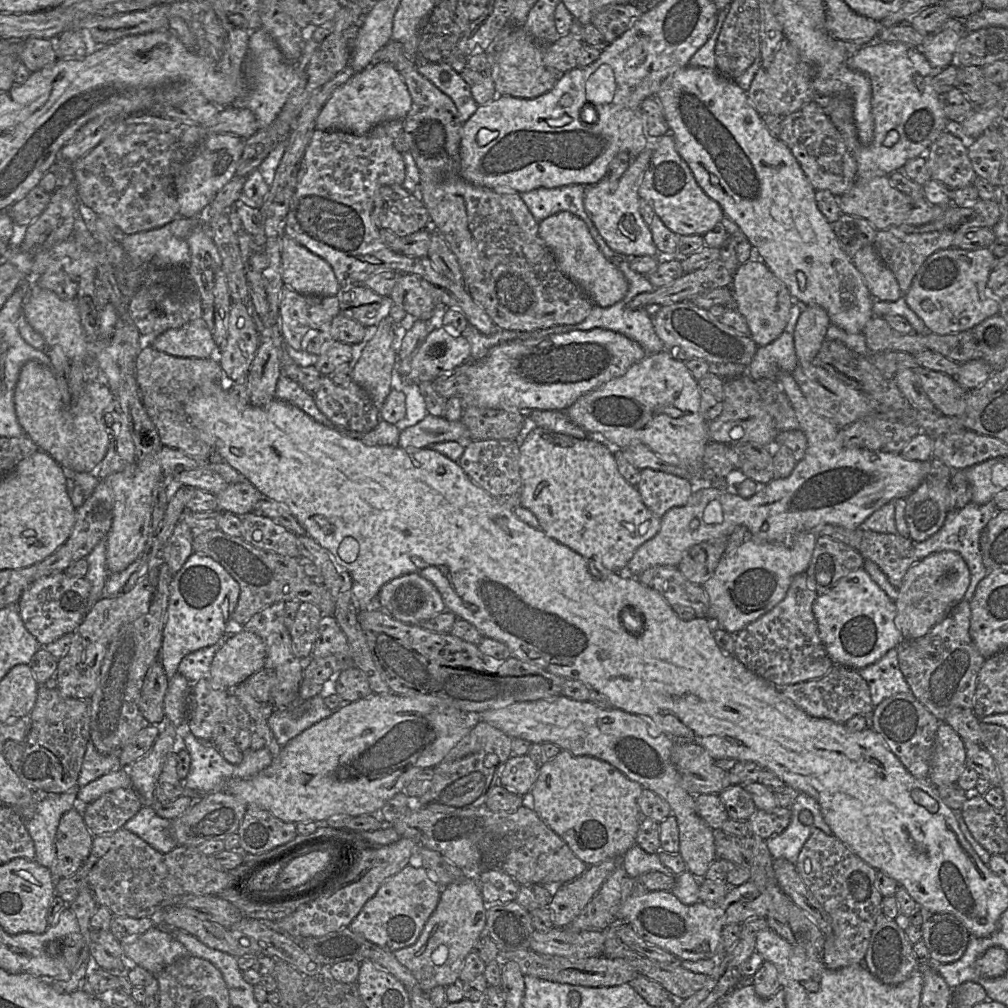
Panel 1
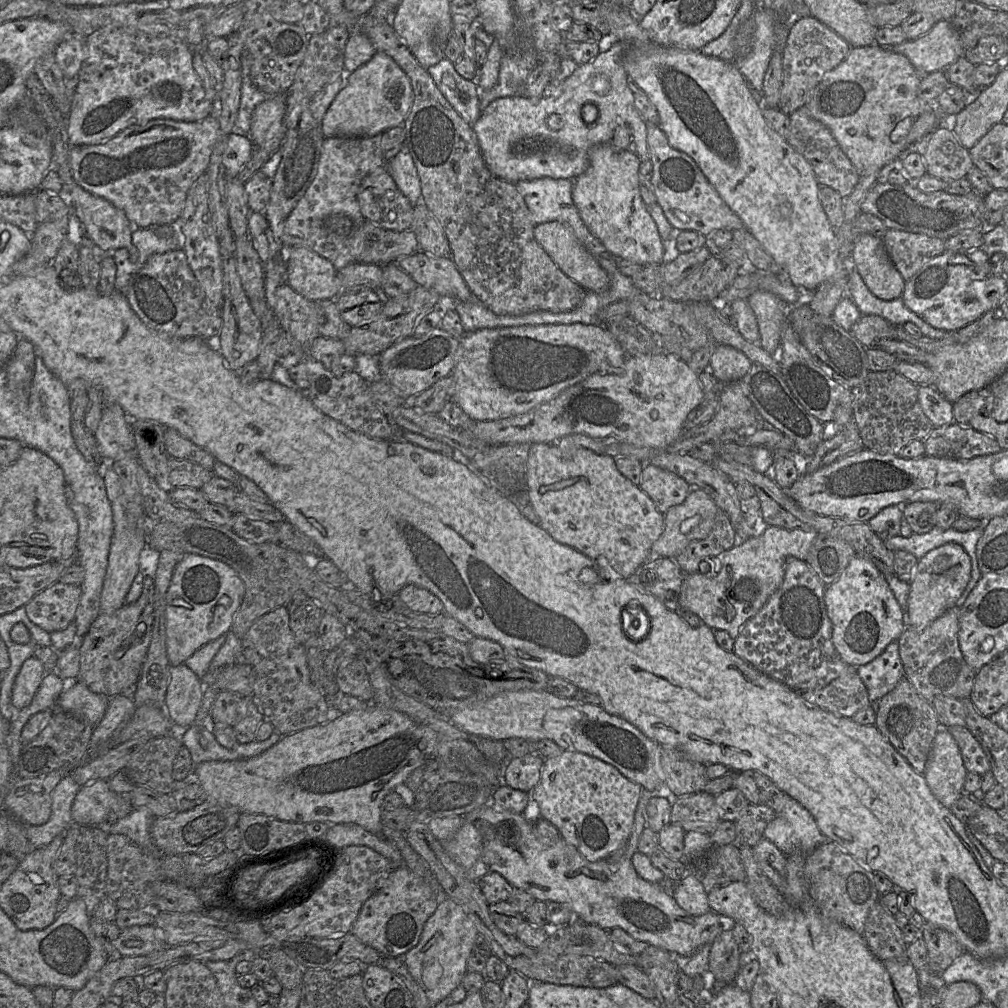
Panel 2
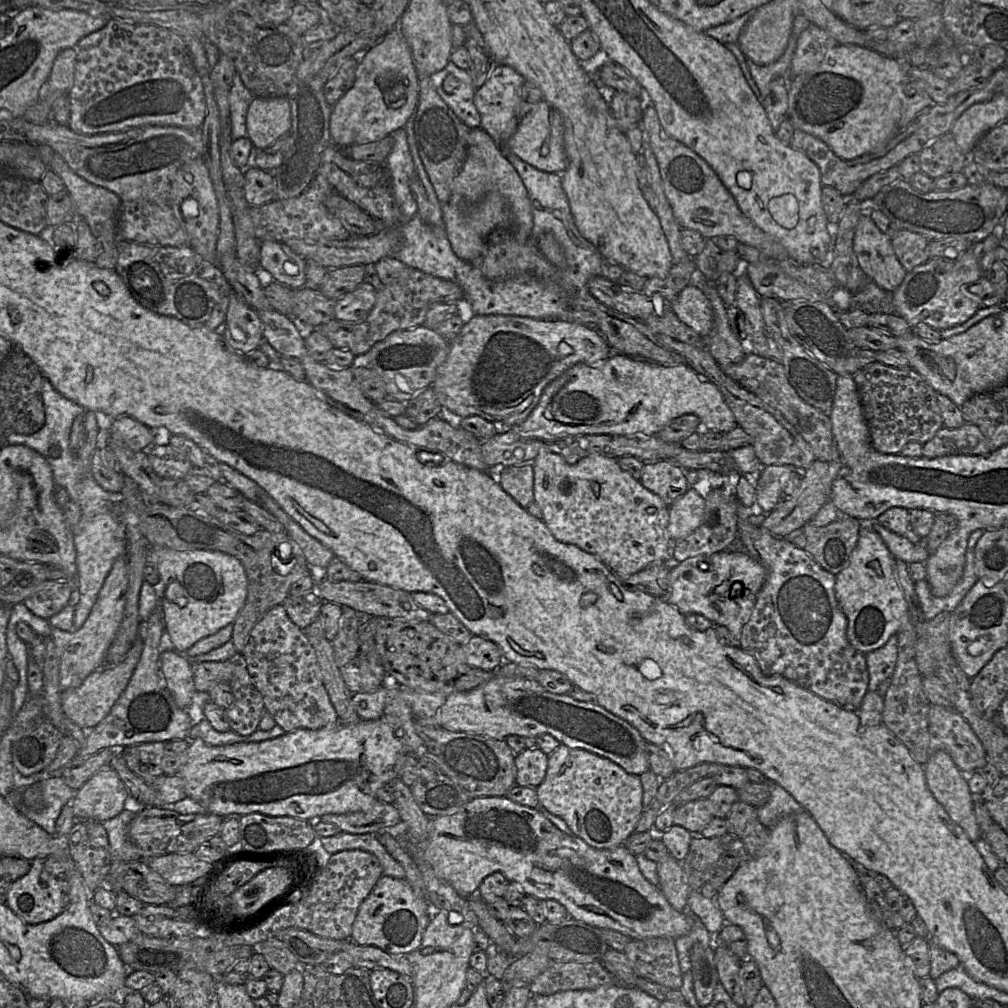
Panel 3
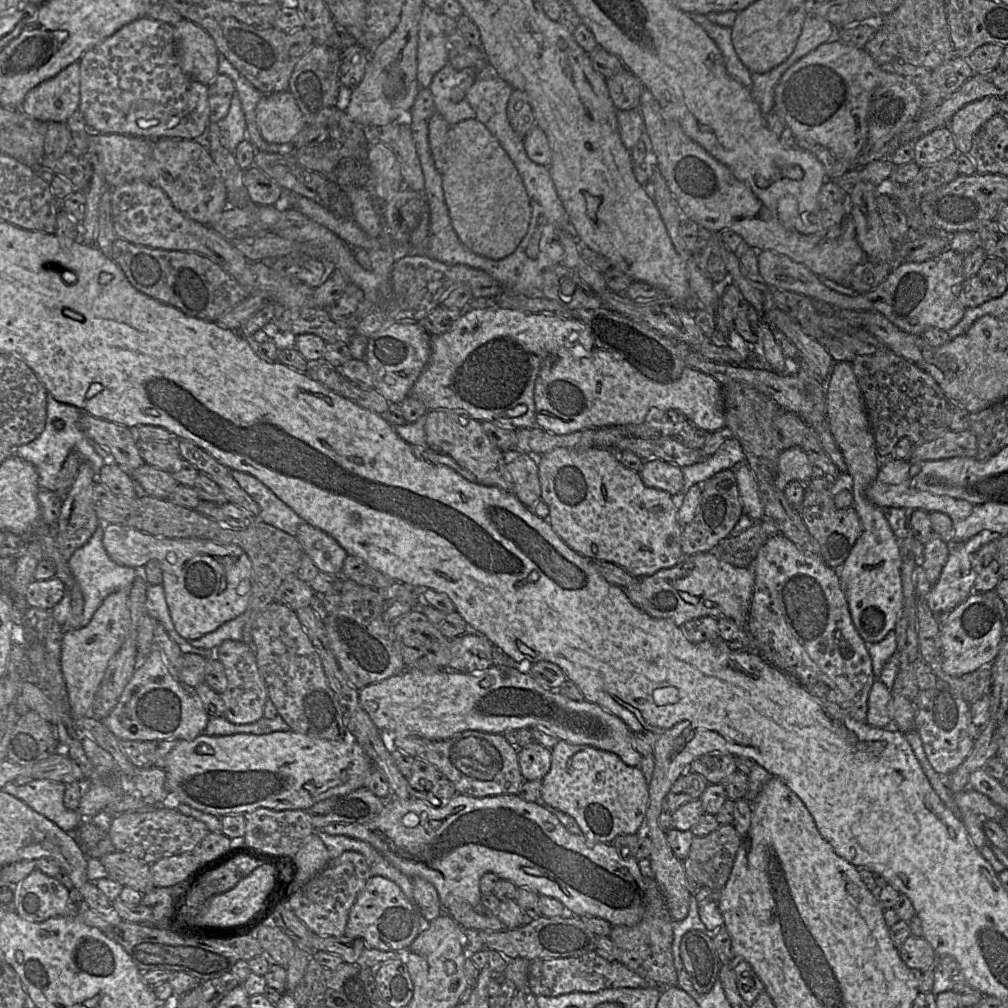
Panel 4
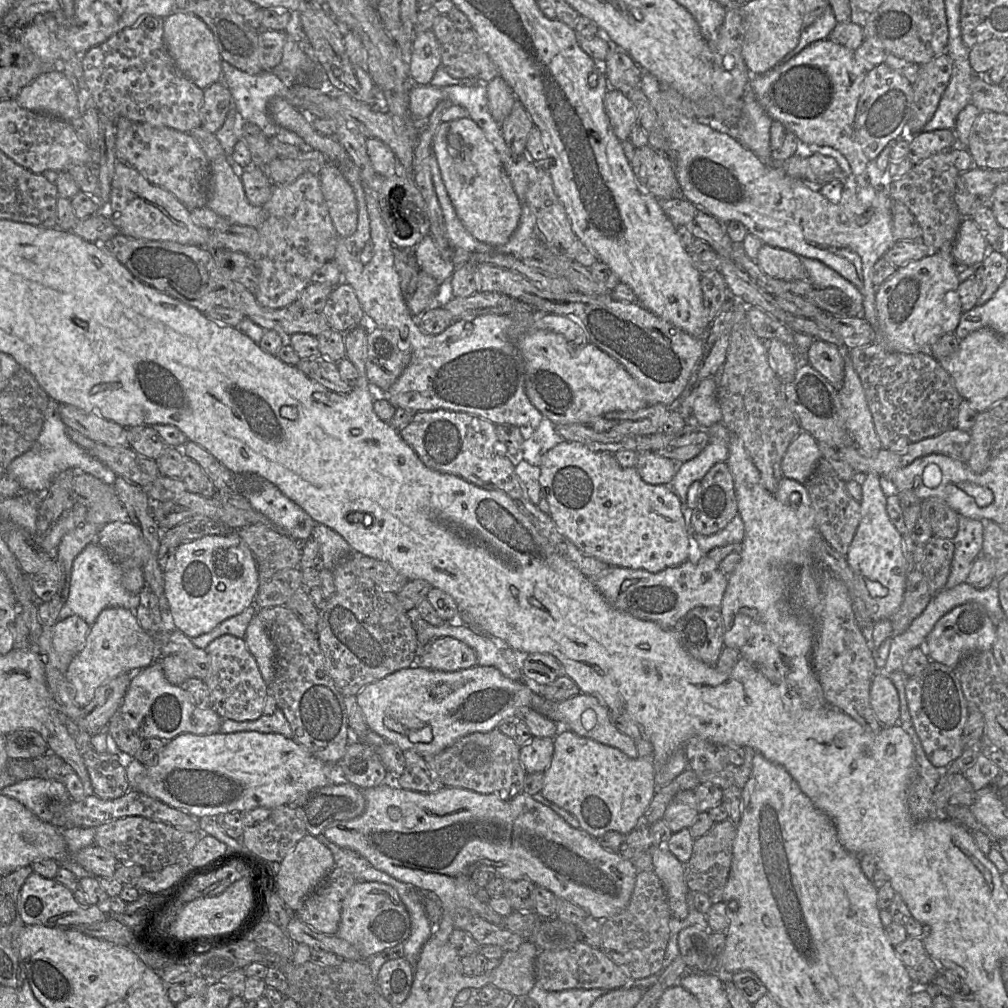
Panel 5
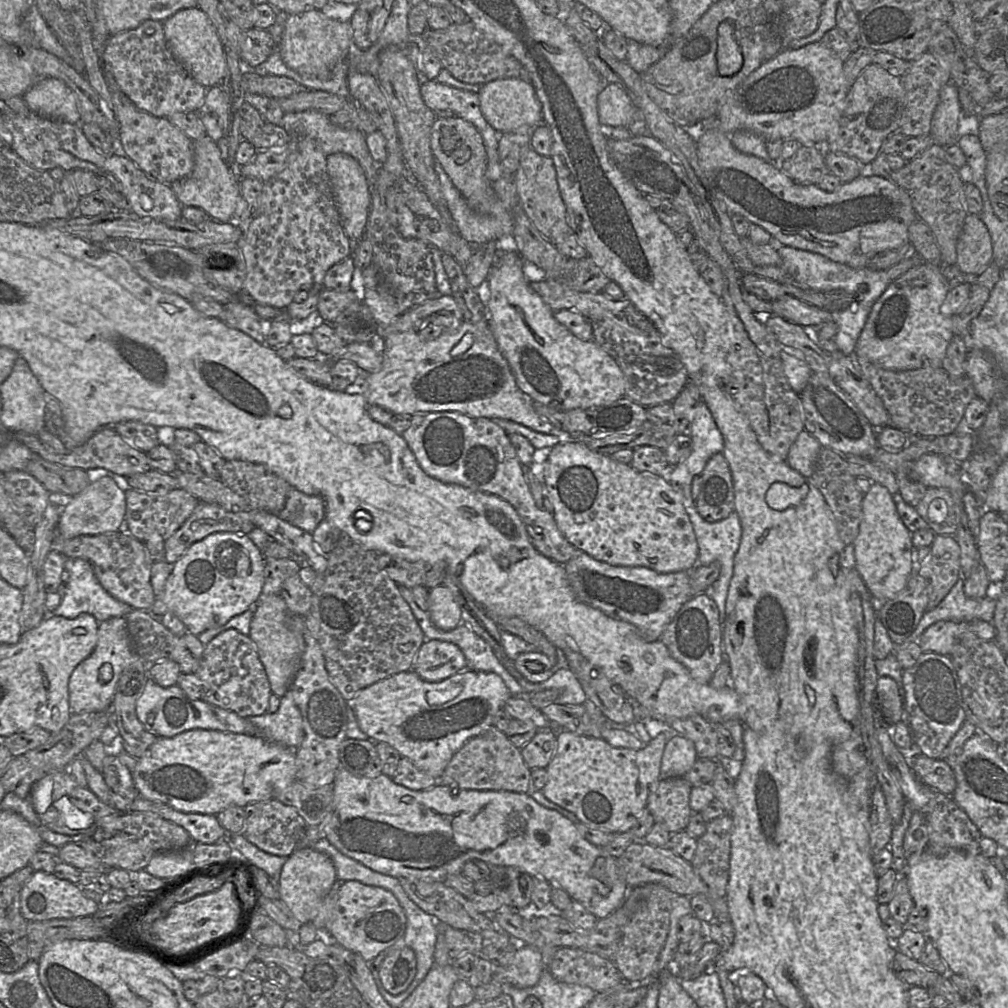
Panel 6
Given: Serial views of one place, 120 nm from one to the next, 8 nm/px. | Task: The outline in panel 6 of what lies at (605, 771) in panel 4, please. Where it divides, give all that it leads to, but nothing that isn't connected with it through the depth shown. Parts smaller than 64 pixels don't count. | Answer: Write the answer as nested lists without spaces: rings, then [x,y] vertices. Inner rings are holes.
[[[558,730],[557,749],[546,767],[547,782],[541,791],[550,801],[575,814],[589,828],[611,833],[627,832],[646,808],[648,796],[660,779],[662,755],[670,736],[661,732],[640,750],[633,750],[614,747],[601,737]]]

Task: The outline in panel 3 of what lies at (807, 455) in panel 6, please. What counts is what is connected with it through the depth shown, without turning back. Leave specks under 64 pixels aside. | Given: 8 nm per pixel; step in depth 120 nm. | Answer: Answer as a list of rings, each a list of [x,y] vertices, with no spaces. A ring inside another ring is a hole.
[[[772,465],[763,468],[759,476],[752,477],[756,489],[756,508],[752,509],[752,514],[766,515],[772,511],[778,503],[784,498],[784,488],[792,472],[796,469],[790,465]]]

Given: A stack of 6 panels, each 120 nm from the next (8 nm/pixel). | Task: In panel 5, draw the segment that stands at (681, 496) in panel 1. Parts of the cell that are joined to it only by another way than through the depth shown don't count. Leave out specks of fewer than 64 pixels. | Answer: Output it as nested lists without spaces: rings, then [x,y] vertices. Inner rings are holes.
[[[645,451],[638,454],[635,468],[644,482],[668,485],[675,476],[678,464],[665,453]]]

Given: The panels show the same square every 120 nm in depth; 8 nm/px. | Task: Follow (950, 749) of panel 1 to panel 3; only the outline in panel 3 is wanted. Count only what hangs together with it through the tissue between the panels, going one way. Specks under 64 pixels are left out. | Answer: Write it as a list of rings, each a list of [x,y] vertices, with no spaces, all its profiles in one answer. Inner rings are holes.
[[[943,750],[936,751],[930,755],[924,765],[924,773],[929,790],[944,807],[950,818],[964,830],[972,843],[981,839],[982,831],[976,822],[973,809],[976,796],[969,790],[967,775],[957,768],[950,755]]]

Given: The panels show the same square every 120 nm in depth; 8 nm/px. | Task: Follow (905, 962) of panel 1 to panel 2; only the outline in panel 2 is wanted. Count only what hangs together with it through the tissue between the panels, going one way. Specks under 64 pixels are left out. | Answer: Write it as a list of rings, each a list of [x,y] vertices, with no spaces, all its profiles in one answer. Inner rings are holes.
[[[880,901],[871,908],[862,935],[870,952],[880,961],[908,961],[902,930]]]

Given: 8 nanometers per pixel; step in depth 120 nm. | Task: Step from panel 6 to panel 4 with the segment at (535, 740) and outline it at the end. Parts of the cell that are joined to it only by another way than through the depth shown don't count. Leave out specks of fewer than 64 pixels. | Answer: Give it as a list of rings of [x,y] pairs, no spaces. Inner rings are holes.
[[[534,741],[518,749],[518,762],[524,780],[541,781],[551,767],[551,749]]]

